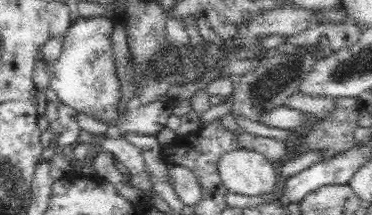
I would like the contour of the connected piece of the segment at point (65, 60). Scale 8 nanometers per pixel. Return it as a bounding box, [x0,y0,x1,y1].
[47,16,121,125]

